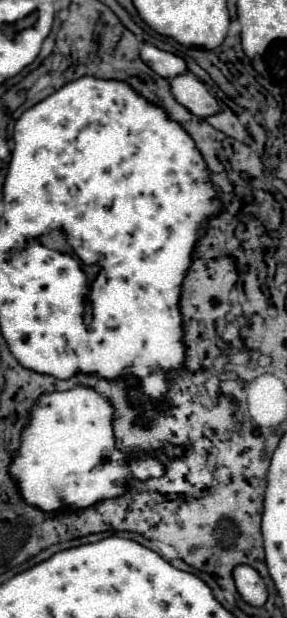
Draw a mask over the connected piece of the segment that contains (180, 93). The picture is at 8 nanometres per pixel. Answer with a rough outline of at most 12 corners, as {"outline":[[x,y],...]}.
{"outline":[[193,74],[171,78],[171,92],[195,116],[219,114],[219,102]]}

